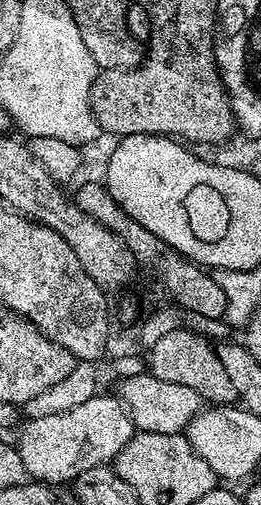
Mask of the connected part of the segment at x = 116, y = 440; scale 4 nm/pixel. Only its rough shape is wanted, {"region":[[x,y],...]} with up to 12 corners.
{"region":[[115,395],[23,423],[28,477],[108,465],[134,432]]}

